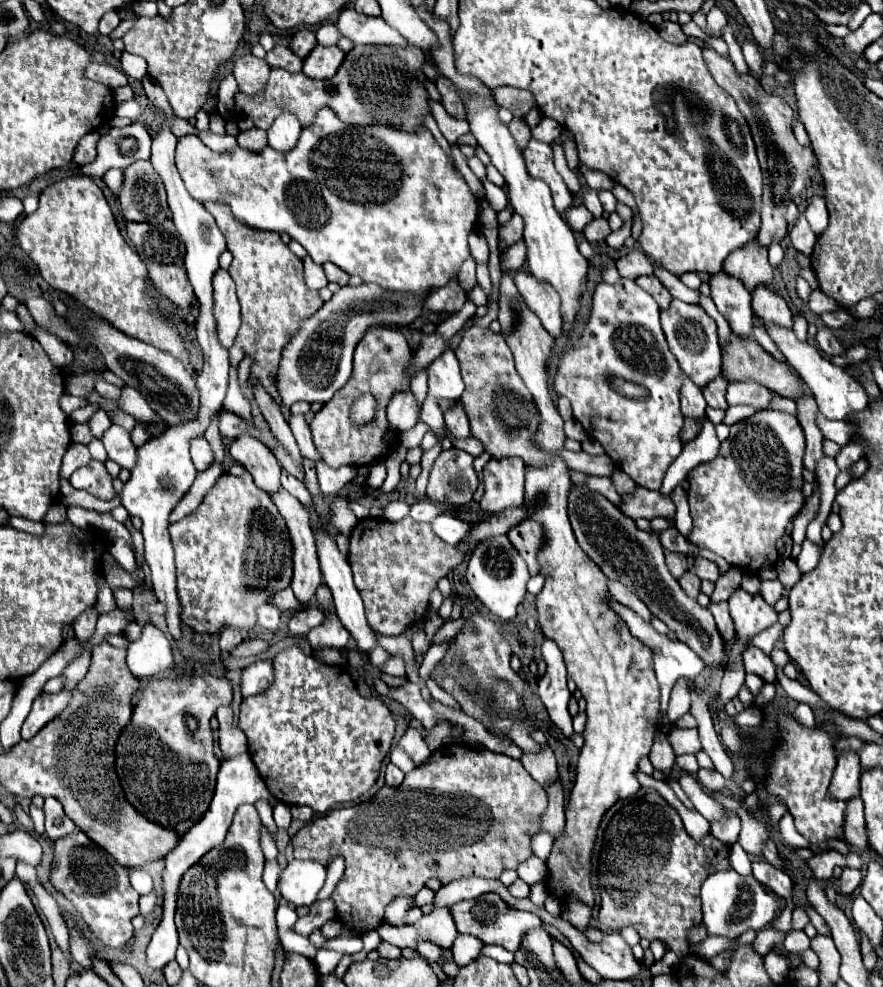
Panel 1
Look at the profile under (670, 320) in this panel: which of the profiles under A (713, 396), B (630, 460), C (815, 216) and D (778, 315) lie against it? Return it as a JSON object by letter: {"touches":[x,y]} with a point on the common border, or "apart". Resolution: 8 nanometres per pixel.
{"A":{"touches":[711,380]},"B":{"touches":[667,343]},"C":"apart","D":"apart"}

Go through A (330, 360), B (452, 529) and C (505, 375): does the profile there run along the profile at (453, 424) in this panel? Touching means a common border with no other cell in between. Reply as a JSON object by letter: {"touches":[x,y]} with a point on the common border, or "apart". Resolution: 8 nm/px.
{"A":"apart","B":"apart","C":{"touches":[466,417]}}

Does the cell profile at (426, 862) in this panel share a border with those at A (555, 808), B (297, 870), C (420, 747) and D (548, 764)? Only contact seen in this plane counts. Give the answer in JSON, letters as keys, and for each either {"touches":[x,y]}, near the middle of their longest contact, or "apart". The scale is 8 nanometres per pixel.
{"A":{"touches":[543,811]},"B":{"touches":[312,859]},"C":{"touches":[426,760]},"D":{"touches":[531,776]}}

